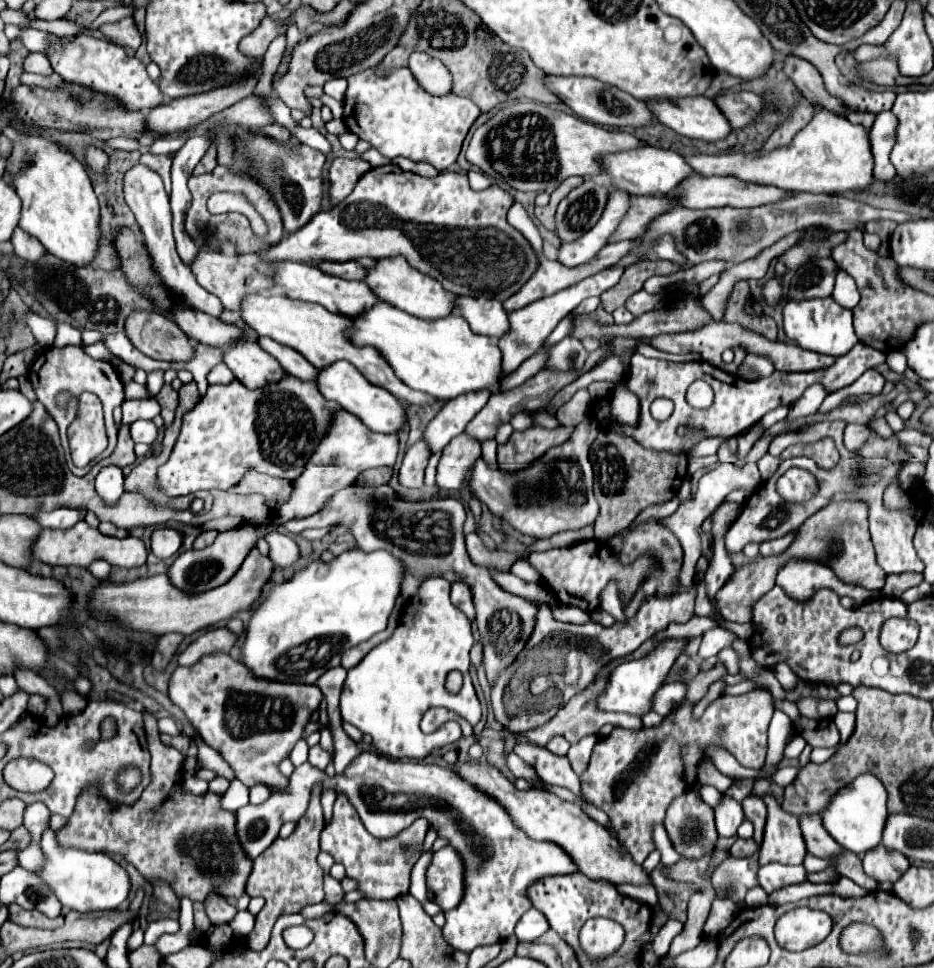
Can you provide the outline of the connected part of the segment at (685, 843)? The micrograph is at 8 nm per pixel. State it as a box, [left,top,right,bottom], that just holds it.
[664,790,718,860]

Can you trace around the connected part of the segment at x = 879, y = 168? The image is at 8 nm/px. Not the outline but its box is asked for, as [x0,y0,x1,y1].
[870,110,896,180]

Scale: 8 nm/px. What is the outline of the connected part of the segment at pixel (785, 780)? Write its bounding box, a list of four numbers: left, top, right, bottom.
[772,766,800,786]

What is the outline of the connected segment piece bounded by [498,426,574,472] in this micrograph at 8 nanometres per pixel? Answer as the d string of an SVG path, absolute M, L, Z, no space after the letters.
M530 426L524 432L514 432L506 444L498 446L498 464L508 472L526 468L528 462L542 456L548 448L566 442L572 432L574 426L558 426L554 430Z

